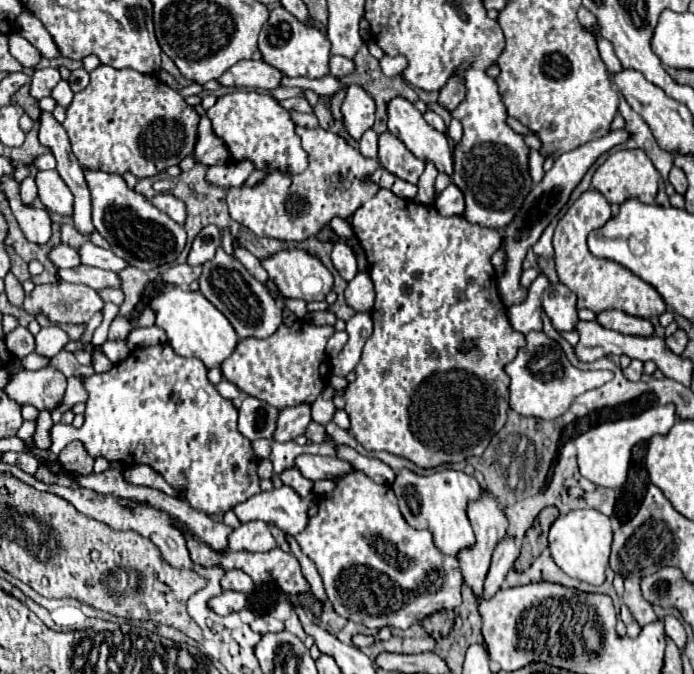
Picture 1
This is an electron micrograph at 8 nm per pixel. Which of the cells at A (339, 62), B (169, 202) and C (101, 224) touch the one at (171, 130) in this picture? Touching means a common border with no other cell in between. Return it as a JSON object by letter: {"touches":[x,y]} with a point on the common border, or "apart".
{"A":"apart","B":"apart","C":{"touches":[103,171]}}

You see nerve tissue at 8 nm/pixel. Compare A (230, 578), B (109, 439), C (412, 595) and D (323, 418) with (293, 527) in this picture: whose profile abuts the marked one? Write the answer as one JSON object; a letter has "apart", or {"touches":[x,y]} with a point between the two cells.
{"A":"apart","B":{"touches":[247,499]},"C":{"touches":[304,528]},"D":"apart"}

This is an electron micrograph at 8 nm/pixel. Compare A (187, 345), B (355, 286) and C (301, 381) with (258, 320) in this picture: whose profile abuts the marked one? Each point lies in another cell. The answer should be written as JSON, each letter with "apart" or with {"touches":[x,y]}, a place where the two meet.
{"A":{"touches":[221,312]},"B":"apart","C":{"touches":[265,337]}}

